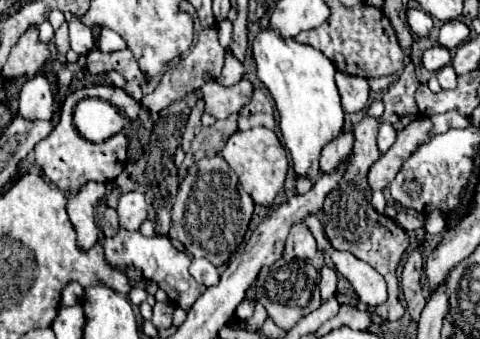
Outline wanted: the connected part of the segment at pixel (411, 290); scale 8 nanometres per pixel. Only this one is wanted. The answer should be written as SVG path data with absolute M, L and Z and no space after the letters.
M418 251L410 253L404 269L402 269L402 291L404 291L404 297L408 301L408 315L412 317L412 321L418 321L424 305L426 305L426 299L424 299L424 293L422 293L422 285L420 285L420 275L422 275L422 255Z

